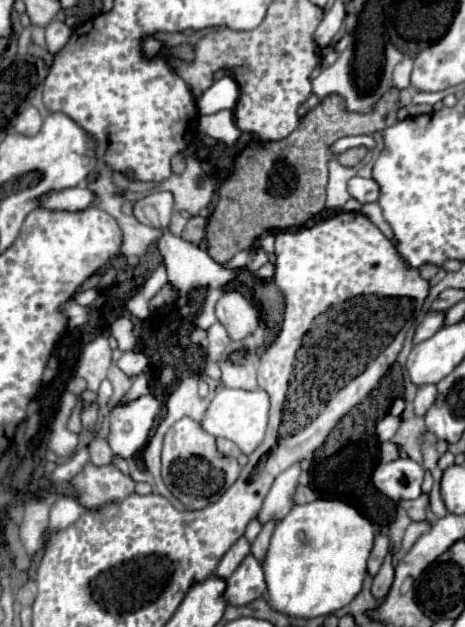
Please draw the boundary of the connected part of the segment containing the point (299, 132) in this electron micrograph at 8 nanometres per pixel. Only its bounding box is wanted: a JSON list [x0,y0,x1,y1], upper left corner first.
[207,86,399,262]

